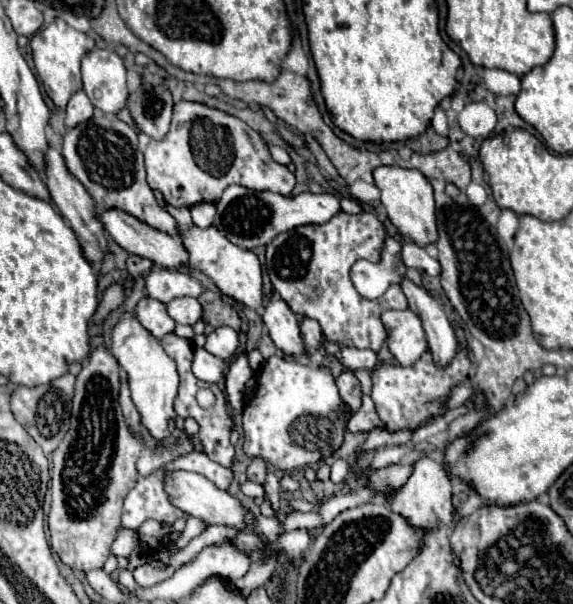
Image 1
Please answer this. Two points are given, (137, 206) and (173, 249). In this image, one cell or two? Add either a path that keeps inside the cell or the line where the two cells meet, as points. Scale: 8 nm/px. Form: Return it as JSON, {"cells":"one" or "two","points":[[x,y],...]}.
{"cells":"two","points":[[100,211],[119,209],[129,213],[132,217],[137,217],[138,221],[146,223],[146,225],[158,231],[168,233],[172,237],[181,238]]}

